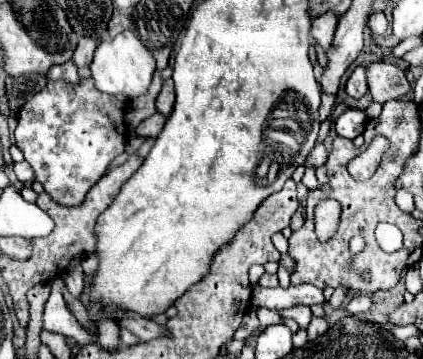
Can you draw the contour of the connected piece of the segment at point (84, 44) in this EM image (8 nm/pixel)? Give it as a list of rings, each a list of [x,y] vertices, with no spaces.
[[[81,37],[79,39],[79,45],[77,45],[75,55],[73,55],[73,61],[75,61],[77,67],[83,67],[83,65],[91,63],[91,57],[93,57],[93,51],[95,51],[97,43],[99,43],[97,37]]]

